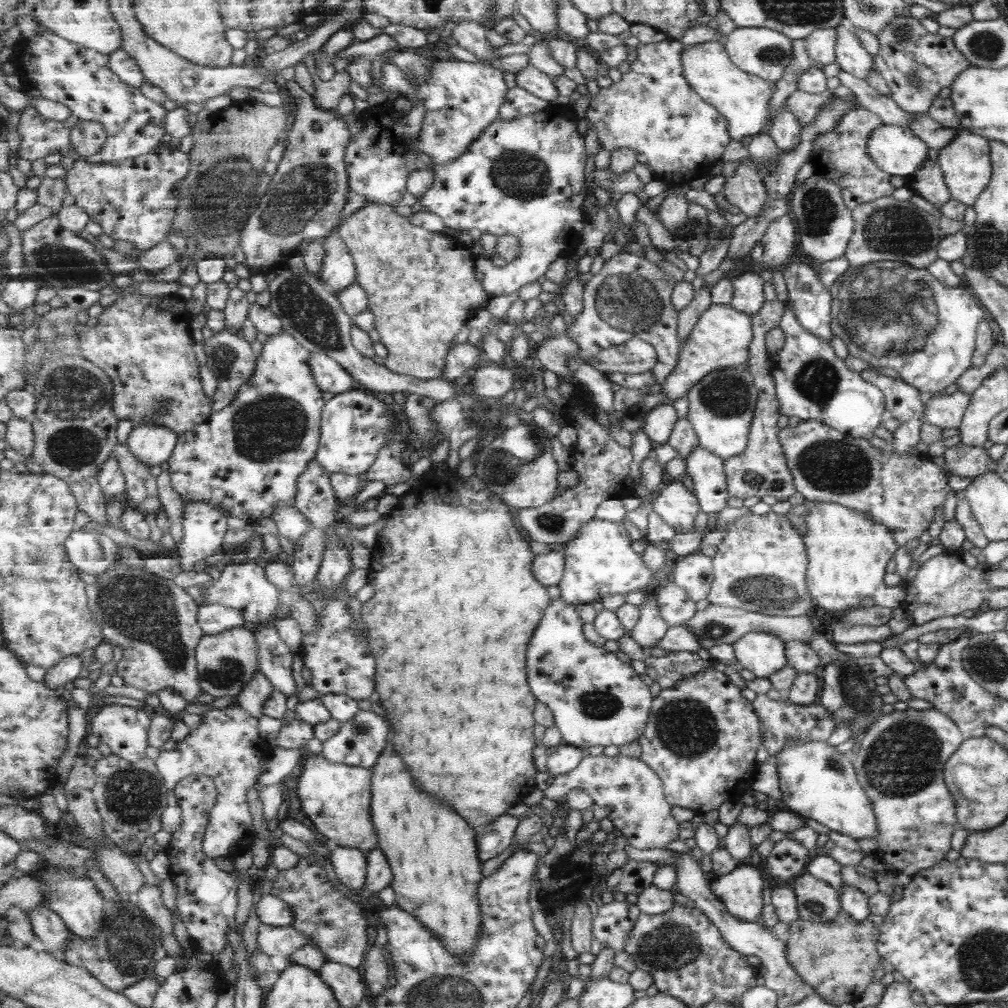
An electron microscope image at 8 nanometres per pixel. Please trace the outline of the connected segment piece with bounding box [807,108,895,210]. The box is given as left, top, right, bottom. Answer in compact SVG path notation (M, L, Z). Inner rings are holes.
M852 108L838 119L838 126L834 127L834 131L822 133L814 139L814 149L807 162L812 164L815 174L828 176L834 184L838 184L843 201L850 210L884 196L892 197L895 190L890 182L892 175L882 171L866 151L870 132L883 124L874 112L865 108Z

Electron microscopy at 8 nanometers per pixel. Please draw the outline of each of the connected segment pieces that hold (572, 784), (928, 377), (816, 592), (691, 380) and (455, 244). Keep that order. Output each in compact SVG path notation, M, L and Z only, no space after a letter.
M588 755L577 770L556 777L555 783L544 792L544 803L548 800L564 801L575 789L588 792L596 799L596 804L608 808L611 811L608 818L633 847L680 847L680 832L685 825L672 814L673 804L667 799L664 780L640 757Z
M892 260L869 263L862 267L849 267L828 290L831 295L831 330L833 335L844 342L849 355L864 360L870 367L879 368L886 366L893 368L904 382L917 388L925 397L931 394L933 397L937 397L944 388L956 383L956 380L971 367L972 356L975 352L977 327L986 316L986 312L982 310L981 305L975 300L974 295L969 290L962 287L950 288L938 281L928 269L913 268L910 264Z
M804 500L804 504L796 504L785 514L792 526L802 535L808 554L808 570L806 570L806 584L808 591L814 598L814 603L819 610L826 612L846 612L852 608L862 606L862 600L870 598L874 604L882 607L896 608L903 605L906 596L905 586L886 586L884 574L886 565L896 557L898 546L894 542L894 536L890 534L889 528L878 524L870 518L856 512L852 508L842 506L838 503L814 502Z
M712 304L701 315L694 328L692 339L688 346L684 346L681 353L681 363L677 371L664 384L664 391L670 395L671 400L677 400L689 394L694 384L700 383L706 375L721 368L739 367L750 358L749 347L753 340L751 316L729 305Z
M368 203L362 207L359 211L356 211L351 216L344 218L341 227L337 231L342 235L342 238L347 242L351 252L356 259L356 265L358 268L358 283L368 292L370 298L369 310L374 312L377 317L376 330L381 335L381 341L389 351L389 355L386 358L385 365L394 372L414 376L422 380L432 380L440 377L444 377L446 374L446 366L450 352L458 340L458 334L464 330L464 326L469 324L473 319L479 317L479 313L483 309L487 309L491 300L491 295L486 291L486 286L482 284L482 280L478 280L478 272L476 271L476 260L478 256L472 252L471 247L462 245L459 239L452 235L446 235L443 232L434 232L429 228L418 226L412 223L412 219L409 216L402 215L396 205L393 204L378 204Z

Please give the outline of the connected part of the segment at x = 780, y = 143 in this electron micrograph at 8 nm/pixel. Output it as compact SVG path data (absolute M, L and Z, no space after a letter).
M786 106L775 112L766 127L779 150L794 150L800 144L800 130L798 118Z

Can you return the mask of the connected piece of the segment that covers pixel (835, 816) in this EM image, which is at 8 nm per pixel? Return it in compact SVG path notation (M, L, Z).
M808 740L806 743L789 743L782 753L769 761L779 767L780 807L857 841L878 836L878 820L870 799L857 780L851 755L839 753L826 741Z

